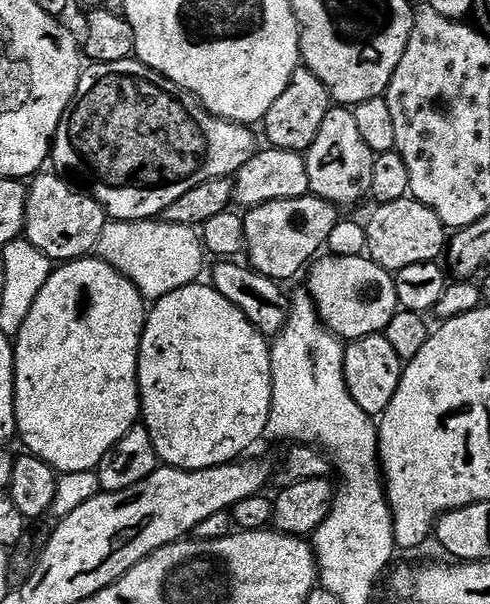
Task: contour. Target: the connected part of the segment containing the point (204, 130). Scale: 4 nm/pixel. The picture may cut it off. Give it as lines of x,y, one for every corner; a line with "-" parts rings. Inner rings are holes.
137,60
87,65
78,81
74,99
70,101
70,107
62,117
54,137
53,161
79,174
86,182
94,178
94,183
88,187
89,193
111,219
120,222
157,219
166,211
168,204
180,200
184,192
192,192
196,184
237,174
240,167
252,160
260,146
249,125
225,122
203,109
197,111
197,118
177,96
171,83
161,78
156,71
147,70

